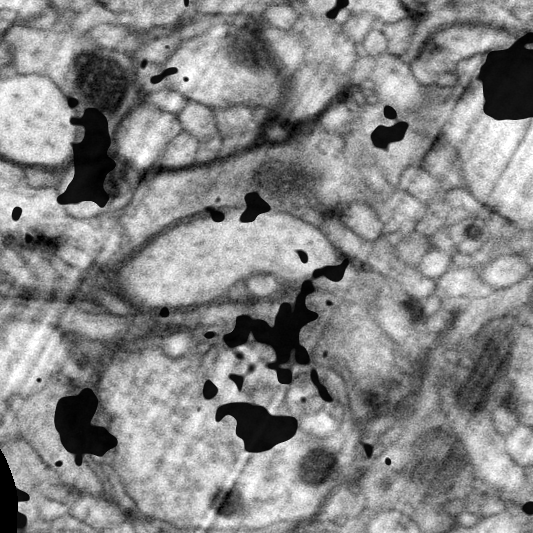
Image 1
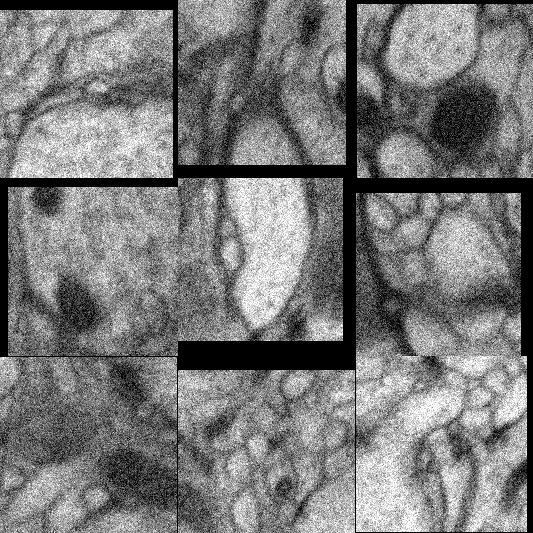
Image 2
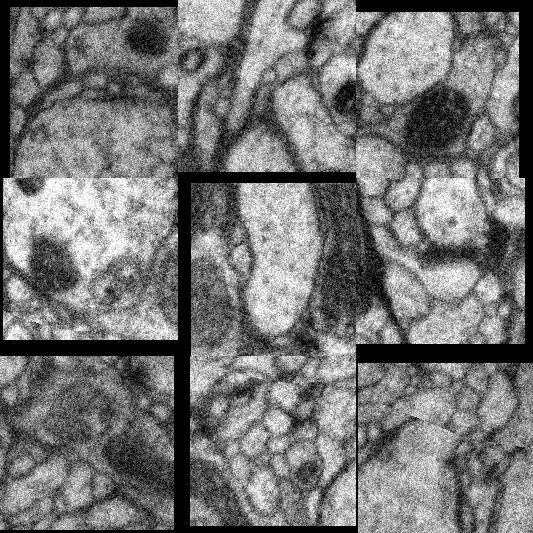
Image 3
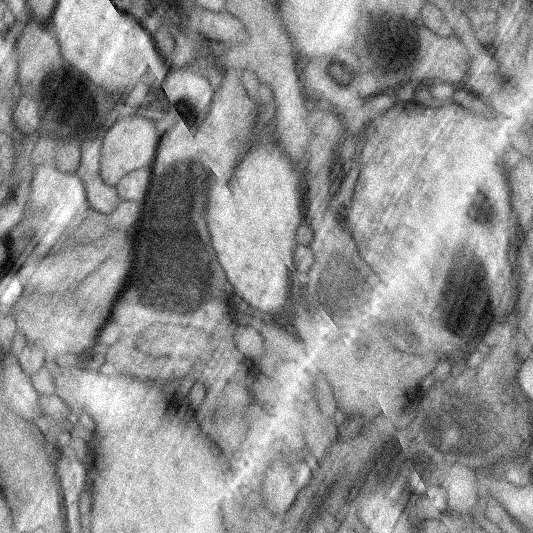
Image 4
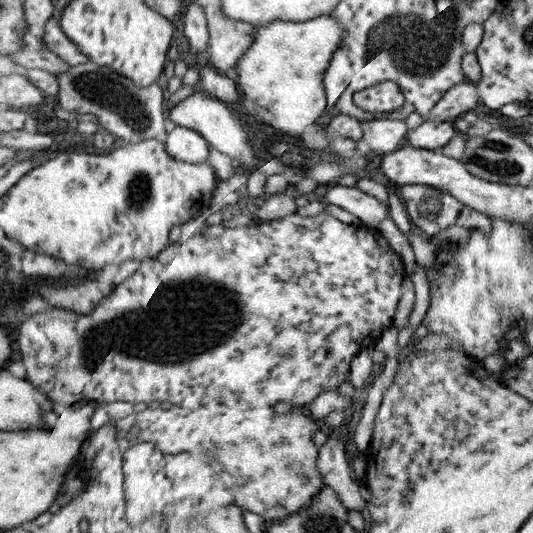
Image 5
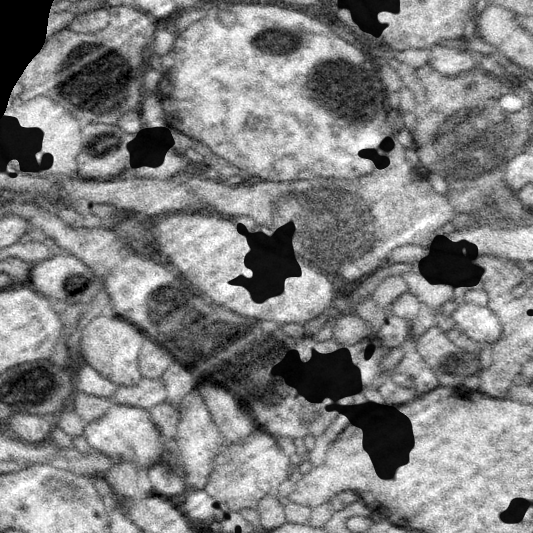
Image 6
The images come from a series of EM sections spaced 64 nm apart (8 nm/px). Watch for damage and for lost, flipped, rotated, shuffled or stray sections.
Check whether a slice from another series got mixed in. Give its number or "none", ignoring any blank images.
5

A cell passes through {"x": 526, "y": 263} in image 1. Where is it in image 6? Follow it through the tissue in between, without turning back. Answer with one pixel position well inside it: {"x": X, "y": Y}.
{"x": 480, "y": 325}

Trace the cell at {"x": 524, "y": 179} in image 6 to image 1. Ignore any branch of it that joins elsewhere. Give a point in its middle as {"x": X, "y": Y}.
{"x": 528, "y": 447}

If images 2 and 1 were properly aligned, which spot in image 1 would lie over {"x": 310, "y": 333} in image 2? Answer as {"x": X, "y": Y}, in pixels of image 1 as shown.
{"x": 340, "y": 199}

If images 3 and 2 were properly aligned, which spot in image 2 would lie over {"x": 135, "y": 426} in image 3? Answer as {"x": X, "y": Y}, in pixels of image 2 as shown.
{"x": 132, "y": 437}

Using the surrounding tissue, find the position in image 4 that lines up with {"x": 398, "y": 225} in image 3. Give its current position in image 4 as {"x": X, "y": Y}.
{"x": 107, "y": 227}

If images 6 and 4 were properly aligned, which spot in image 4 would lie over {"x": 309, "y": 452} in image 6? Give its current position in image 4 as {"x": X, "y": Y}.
{"x": 110, "y": 360}

